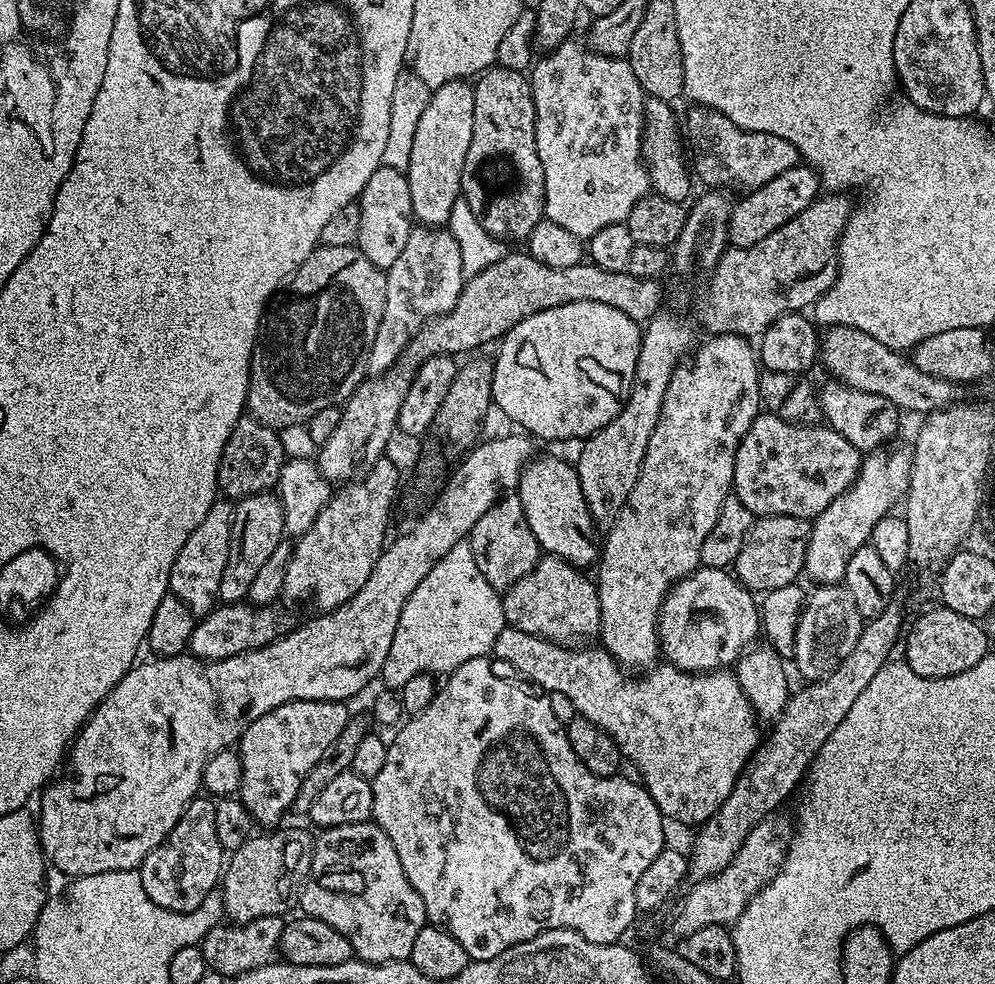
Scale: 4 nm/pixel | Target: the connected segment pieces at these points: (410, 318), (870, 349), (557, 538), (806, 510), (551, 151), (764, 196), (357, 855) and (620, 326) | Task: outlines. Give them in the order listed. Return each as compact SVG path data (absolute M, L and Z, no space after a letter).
M440 226L413 227L401 256L394 266L386 269L386 306L382 310L382 322L378 322L378 334L374 334L374 342L370 346L369 373L383 374L389 368L395 368L406 346L427 320L454 310L465 281L462 254L451 231Z
M832 326L825 332L828 333L823 333L820 341L818 360L821 365L824 363L824 368L832 375L829 377L833 381L859 392L878 394L894 402L905 413L927 414L953 403L953 381L943 380L934 374L922 374L922 370L918 370L903 351L887 348L885 344L857 328Z
M556 456L533 458L524 467L518 485L518 502L526 514L526 522L549 557L563 560L574 568L588 570L600 559L601 545L596 544L598 531L587 509L586 498L582 494L582 484L579 482L577 469L559 460Z
M761 414L746 430L740 439L740 445L734 458L732 492L752 512L753 517L762 516L797 516L803 520L815 518L841 496L856 481L860 472L862 453L859 448L850 446L842 434L827 426L805 426L791 424L775 414Z
M569 38L556 45L555 48L545 51L544 56L535 61L530 68L532 82L532 97L534 98L534 114L536 115L536 146L538 158L542 162L542 174L544 175L544 216L554 222L562 230L577 238L587 238L598 234L602 226L611 224L623 224L628 219L630 210L638 201L649 195L648 172L644 168L644 157L640 154L640 147L644 141L644 102L646 94L634 78L634 70L630 70L627 59L618 56L603 56L600 52L593 52L591 48L580 44L576 38Z
M807 166L788 169L765 184L745 191L745 196L733 203L732 213L728 219L729 245L734 248L749 248L762 242L762 238L774 234L778 226L786 226L790 218L802 214L802 210L813 204L821 192L822 185L816 169Z
M374 822L326 828L319 835L312 850L312 867L318 871L298 892L301 913L334 926L350 942L355 959L371 964L409 959L414 938L426 927L428 915L418 890L410 886L406 870L398 862L398 850L390 838Z
M570 302L566 306L554 306L550 310L542 310L530 318L518 322L499 341L500 353L494 356L492 366L492 399L495 407L497 409L500 407L520 427L517 429L531 434L537 441L576 440L579 436L587 438L593 432L597 432L609 424L623 410L624 403L628 401L628 395L634 382L638 354L640 353L641 335L642 328L637 321L626 318L626 314L622 314L622 310L614 310L614 306L602 306L602 302Z

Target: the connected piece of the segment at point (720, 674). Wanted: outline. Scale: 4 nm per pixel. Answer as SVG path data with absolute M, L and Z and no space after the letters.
M507 626L502 634L498 634L491 655L517 668L526 679L537 684L537 689L566 694L566 698L574 702L579 715L606 730L606 734L614 738L621 757L632 759L633 766L640 771L639 779L644 788L669 821L677 820L680 824L693 826L705 824L718 806L726 802L730 790L736 788L736 780L762 743L761 725L735 675L728 670L681 672L667 662L660 662L647 669L641 680L631 680L628 677L631 675L602 646L584 646L579 650L565 648L562 644Z

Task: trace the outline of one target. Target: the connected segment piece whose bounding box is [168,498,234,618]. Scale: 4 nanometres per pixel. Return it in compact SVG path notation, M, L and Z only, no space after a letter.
M217 498L206 514L206 518L202 518L202 522L198 522L194 534L190 534L190 538L186 538L182 550L178 550L178 554L174 558L174 566L170 570L168 579L169 593L182 598L182 602L186 602L186 606L190 606L193 616L197 618L207 616L213 608L217 607L222 578L228 565L233 515L233 501L227 498Z

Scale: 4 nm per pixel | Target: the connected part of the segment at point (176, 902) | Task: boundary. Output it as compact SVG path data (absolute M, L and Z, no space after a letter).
M197 795L191 800L174 830L140 863L142 890L158 906L171 912L193 912L207 896L217 891L226 867L226 853L218 842L218 829L214 826L216 800Z

